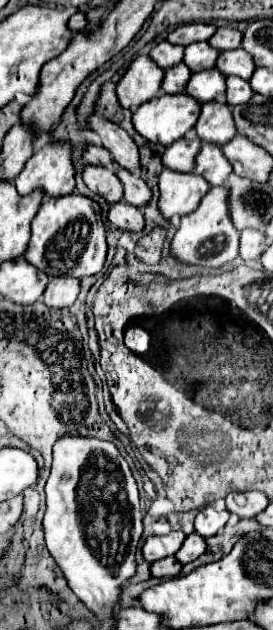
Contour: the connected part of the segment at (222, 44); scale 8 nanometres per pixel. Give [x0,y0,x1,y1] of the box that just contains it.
[209,27,243,51]

